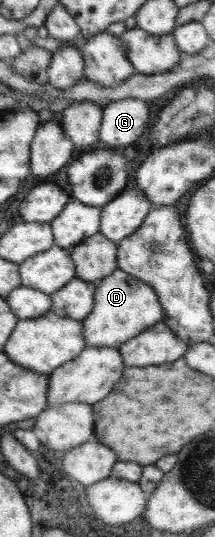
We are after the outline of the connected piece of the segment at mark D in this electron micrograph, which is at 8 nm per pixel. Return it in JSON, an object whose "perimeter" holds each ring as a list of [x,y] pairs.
{"perimeter":[[[117,269],[97,282],[94,300],[95,304],[89,316],[81,321],[83,340],[89,348],[111,346],[118,349],[124,342],[155,326],[163,318],[163,308],[153,288],[123,270]]]}

